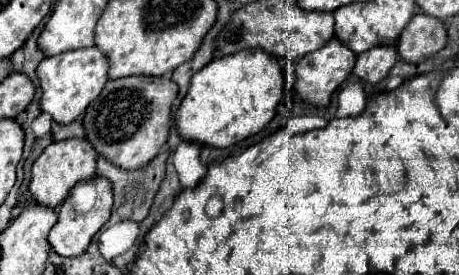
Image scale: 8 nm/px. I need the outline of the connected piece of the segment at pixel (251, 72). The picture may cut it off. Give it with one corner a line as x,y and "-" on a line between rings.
243,49
239,53
233,53
233,57
217,57
193,75
189,93
179,105
179,111
175,117
177,131
183,139
209,145
209,147
235,145
251,135
257,135
261,129
267,127
267,123
275,117
277,105
283,99
285,87
287,87
287,79
279,59
269,57
269,53
261,53
261,49

